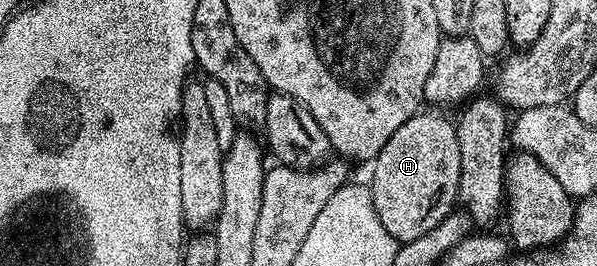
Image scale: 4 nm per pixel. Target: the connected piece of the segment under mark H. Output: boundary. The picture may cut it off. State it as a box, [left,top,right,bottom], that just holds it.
[371,112,459,244]

